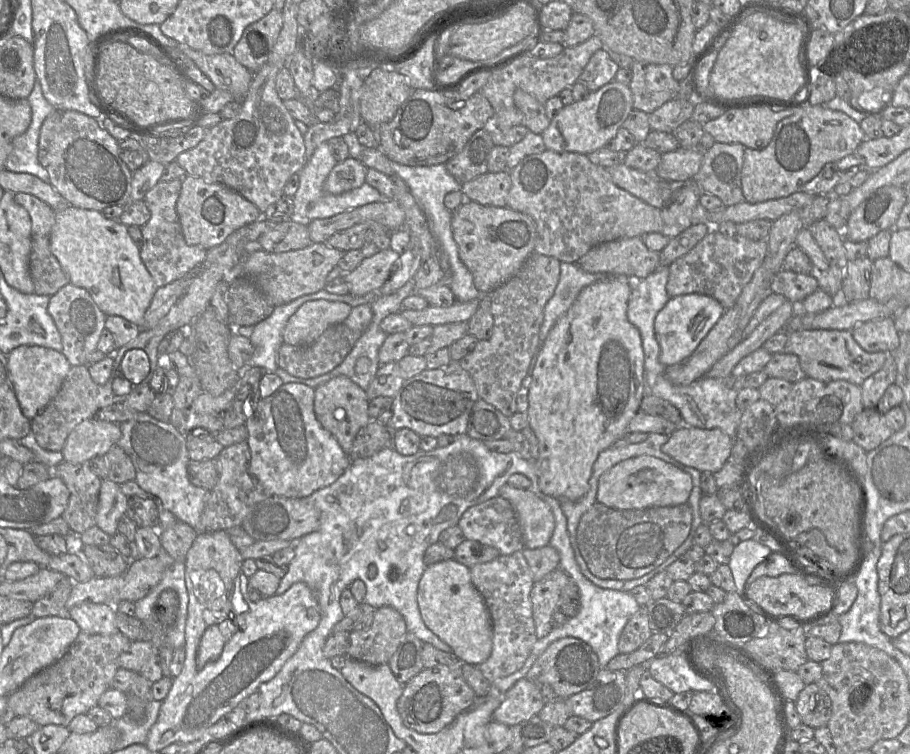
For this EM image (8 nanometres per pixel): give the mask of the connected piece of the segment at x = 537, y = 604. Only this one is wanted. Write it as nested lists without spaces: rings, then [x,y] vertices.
[[[557,568],[534,583],[530,601],[538,639],[544,638],[552,630],[552,616],[558,609],[560,592],[569,580],[568,574]]]

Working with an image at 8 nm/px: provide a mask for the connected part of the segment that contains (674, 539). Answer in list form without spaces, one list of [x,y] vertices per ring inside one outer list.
[[[594,503],[581,517],[576,541],[590,572],[601,579],[628,581],[661,565],[690,534],[693,521],[688,503],[676,506],[618,510]]]

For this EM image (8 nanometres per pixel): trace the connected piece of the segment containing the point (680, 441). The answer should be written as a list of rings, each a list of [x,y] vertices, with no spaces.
[[[680,425],[661,446],[662,451],[701,473],[718,472],[731,455],[733,439],[720,429]]]

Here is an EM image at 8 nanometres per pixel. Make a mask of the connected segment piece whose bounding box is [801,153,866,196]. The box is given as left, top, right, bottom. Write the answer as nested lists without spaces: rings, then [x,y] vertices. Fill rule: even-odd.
[[[854,153],[849,154],[836,162],[827,163],[813,179],[802,187],[801,191],[813,195],[831,196],[838,183],[849,179],[861,169],[866,169],[863,161]]]

